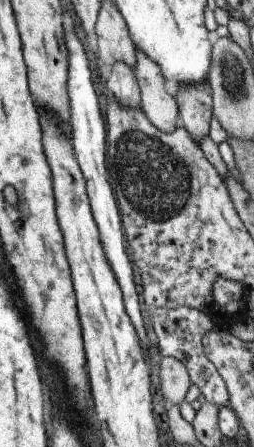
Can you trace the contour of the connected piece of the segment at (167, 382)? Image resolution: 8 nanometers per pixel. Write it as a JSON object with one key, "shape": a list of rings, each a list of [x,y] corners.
{"shape":[[[169,356],[161,359],[159,379],[168,406],[182,404],[194,380],[181,360]]]}

